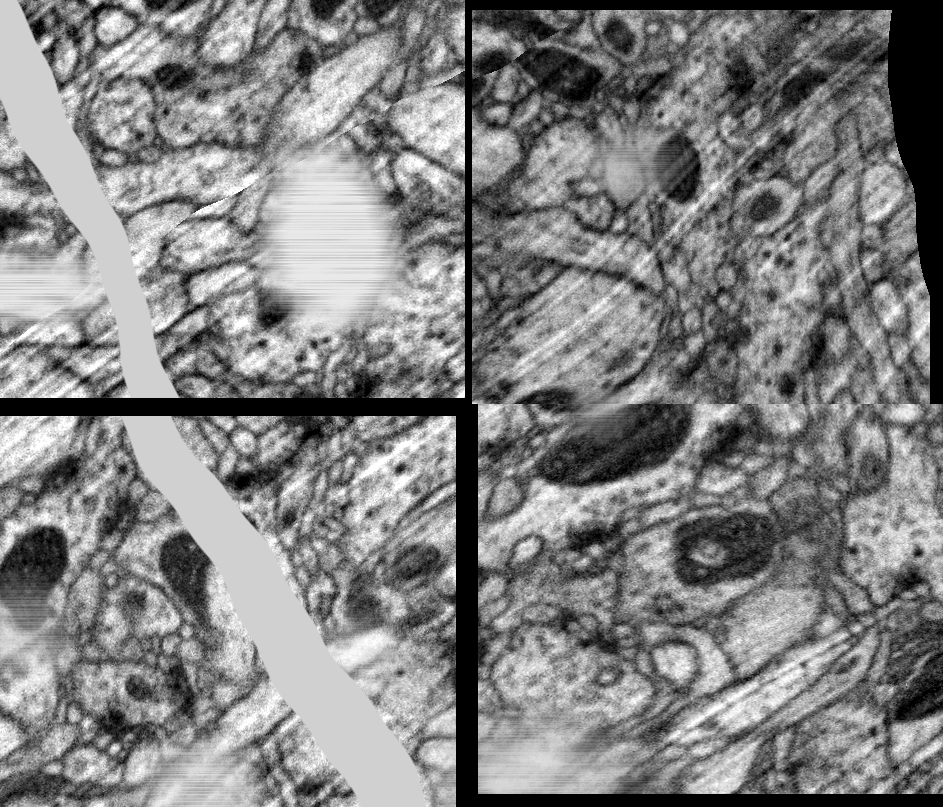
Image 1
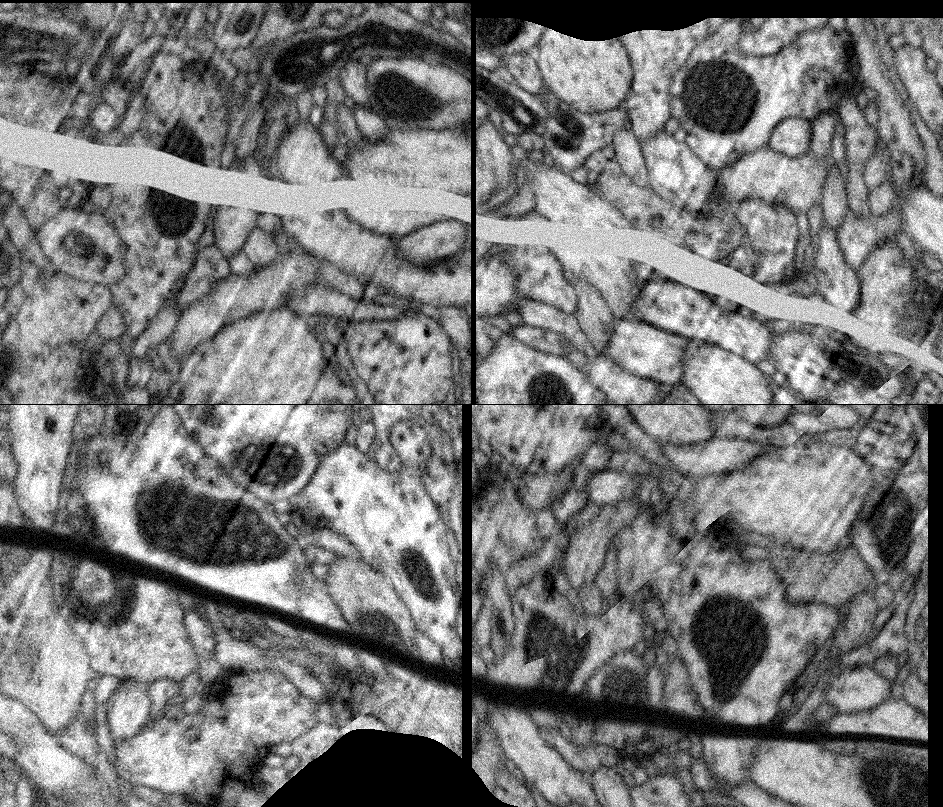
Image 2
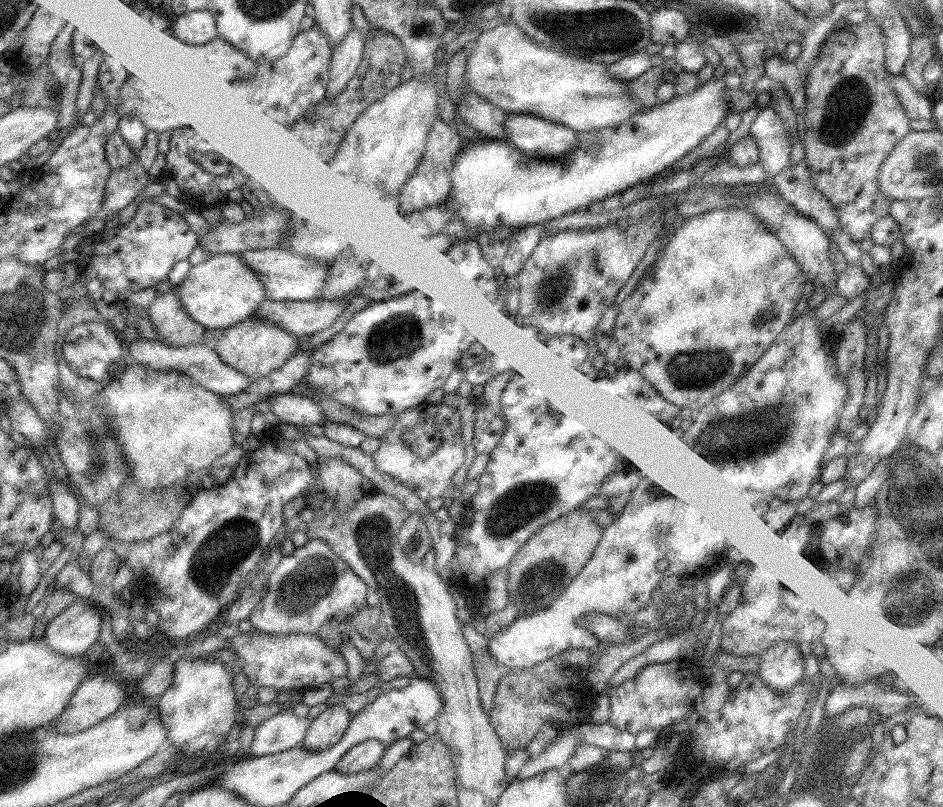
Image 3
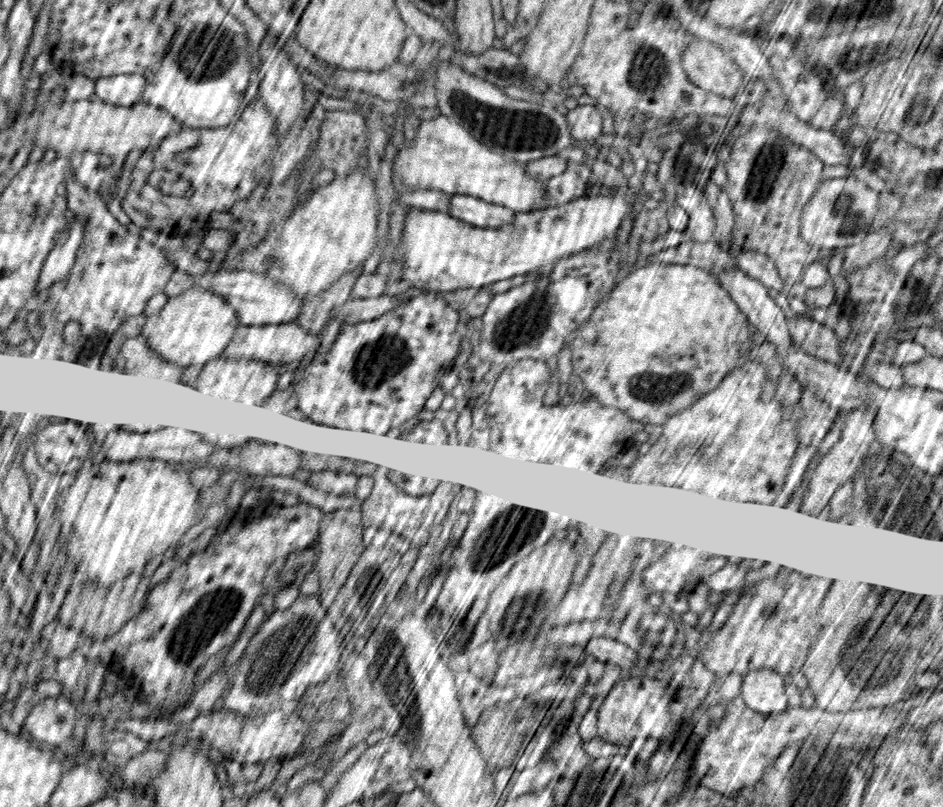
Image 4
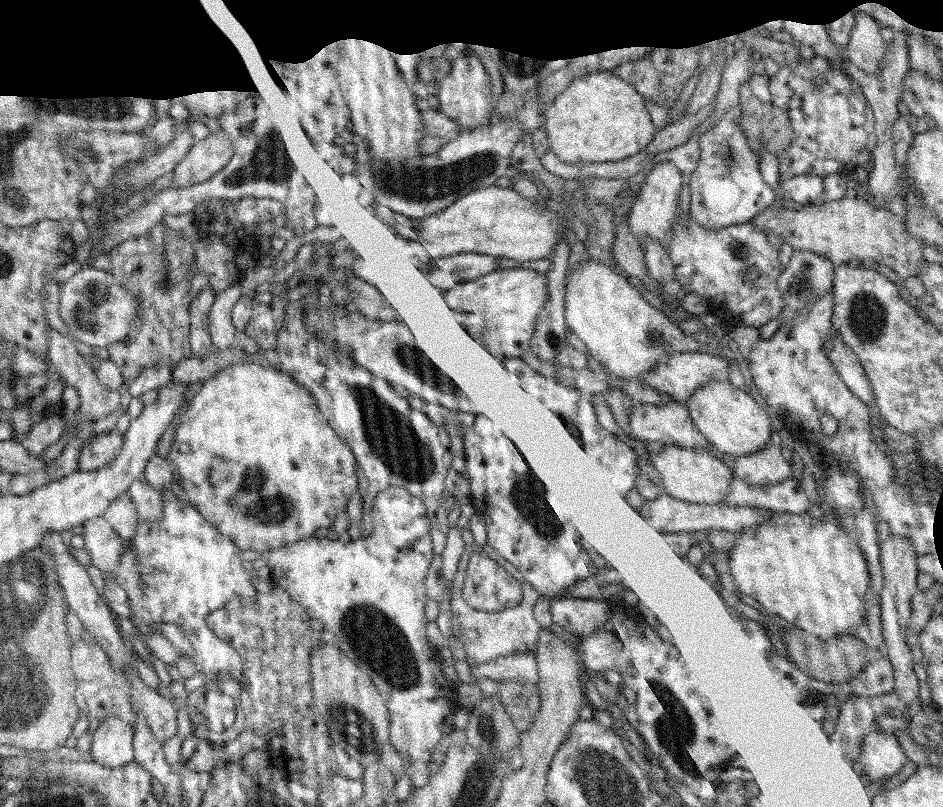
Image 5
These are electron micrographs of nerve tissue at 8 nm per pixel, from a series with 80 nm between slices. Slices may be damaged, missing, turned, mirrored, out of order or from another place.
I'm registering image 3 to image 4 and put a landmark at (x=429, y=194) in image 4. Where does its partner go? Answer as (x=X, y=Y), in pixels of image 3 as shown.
(x=475, y=112)

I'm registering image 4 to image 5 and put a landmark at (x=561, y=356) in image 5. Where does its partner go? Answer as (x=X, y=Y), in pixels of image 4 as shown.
(x=371, y=290)

